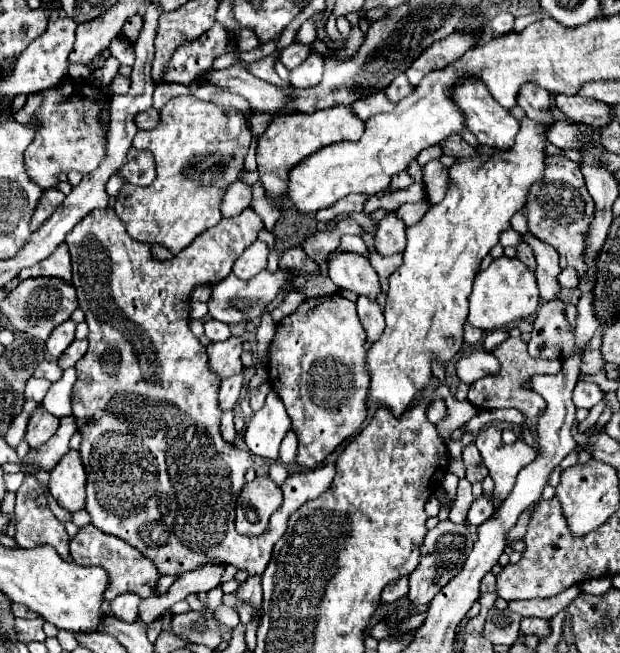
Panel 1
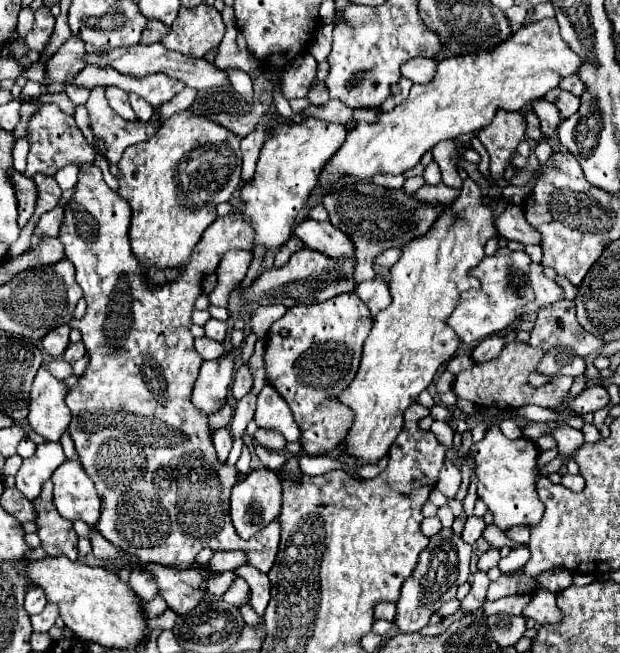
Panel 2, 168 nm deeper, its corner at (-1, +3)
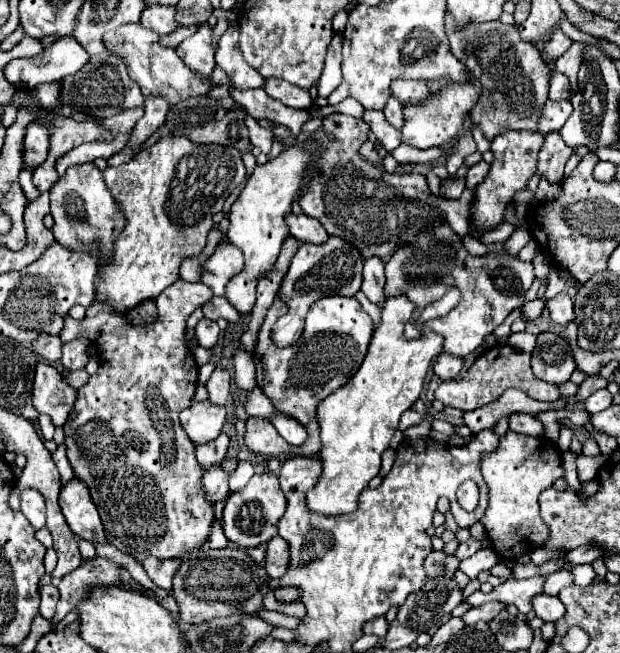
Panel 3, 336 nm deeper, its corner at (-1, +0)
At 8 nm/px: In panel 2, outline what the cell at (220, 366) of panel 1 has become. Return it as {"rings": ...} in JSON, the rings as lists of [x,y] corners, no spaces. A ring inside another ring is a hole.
{"rings":[[[225,353],[219,359],[205,361],[195,381],[191,401],[195,403],[195,407],[199,407],[203,415],[213,415],[225,405],[231,381],[233,381],[233,357],[229,353]]]}

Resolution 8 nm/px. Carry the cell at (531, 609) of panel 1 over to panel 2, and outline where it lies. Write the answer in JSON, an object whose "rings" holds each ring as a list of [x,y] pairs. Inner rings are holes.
{"rings":[[[509,595],[509,597],[501,597],[495,601],[487,601],[483,605],[483,615],[497,615],[497,613],[509,613],[509,615],[521,615],[521,611],[525,609],[525,605],[531,601],[531,595]]]}

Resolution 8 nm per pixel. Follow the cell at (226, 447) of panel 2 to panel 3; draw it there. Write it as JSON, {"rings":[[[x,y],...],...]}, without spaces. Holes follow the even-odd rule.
{"rings":[[[223,462],[207,468],[207,472],[203,476],[203,486],[205,486],[207,498],[211,498],[211,502],[217,502],[229,494],[229,478],[231,478],[231,474],[225,472]]]}

